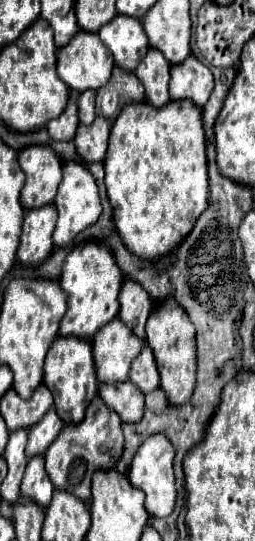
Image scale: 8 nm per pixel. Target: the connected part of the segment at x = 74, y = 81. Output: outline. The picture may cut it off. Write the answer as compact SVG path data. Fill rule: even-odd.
M79 31L69 45L57 53L57 73L73 91L101 89L109 81L115 59L97 33Z

